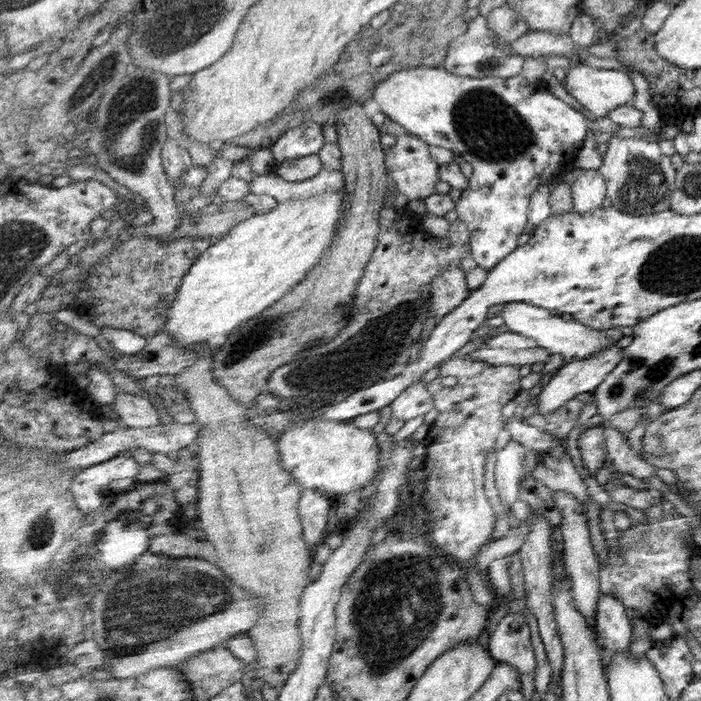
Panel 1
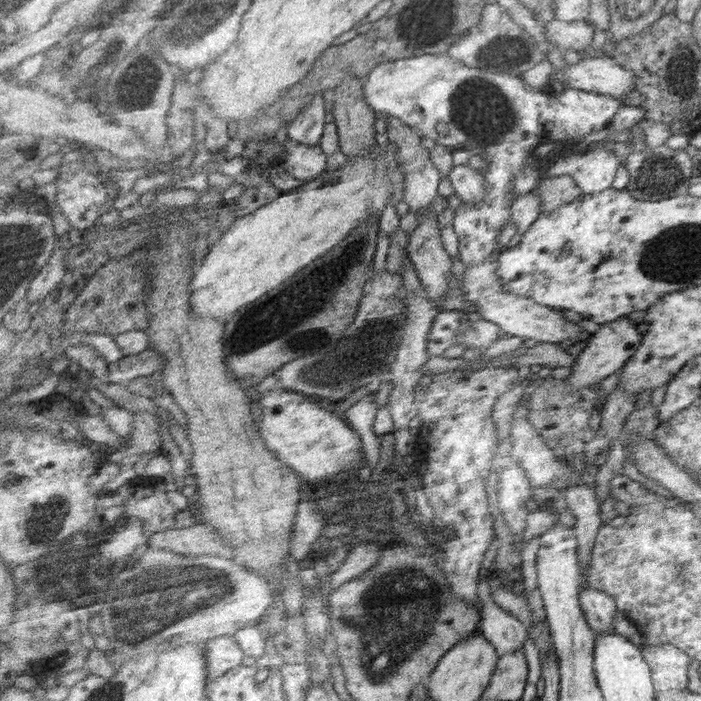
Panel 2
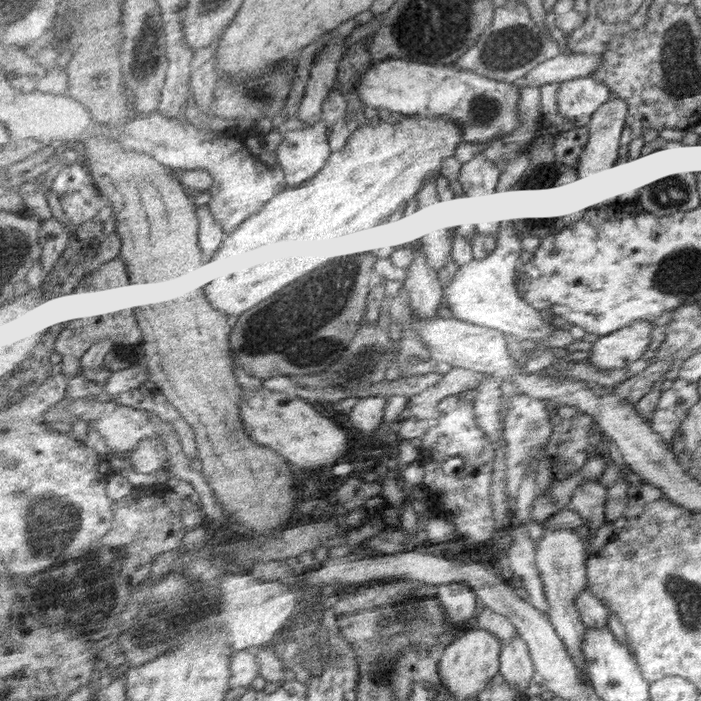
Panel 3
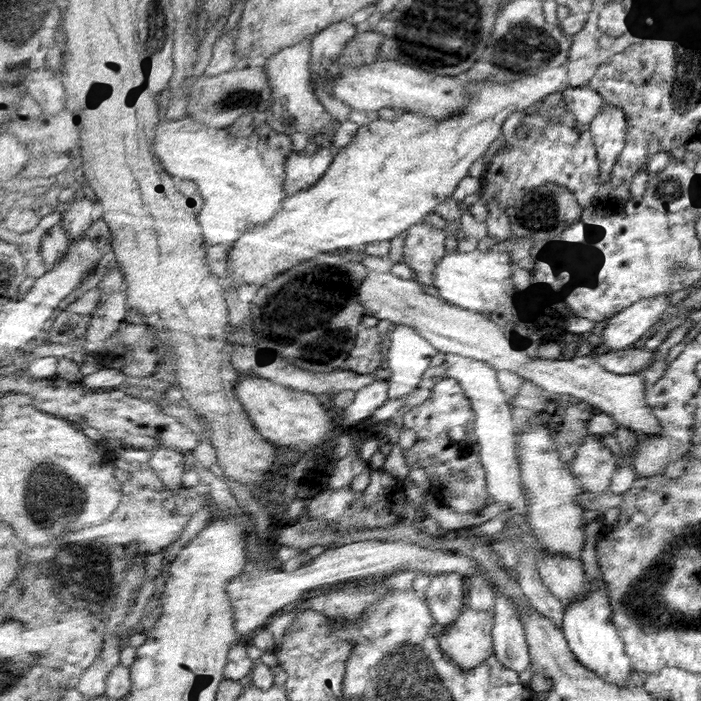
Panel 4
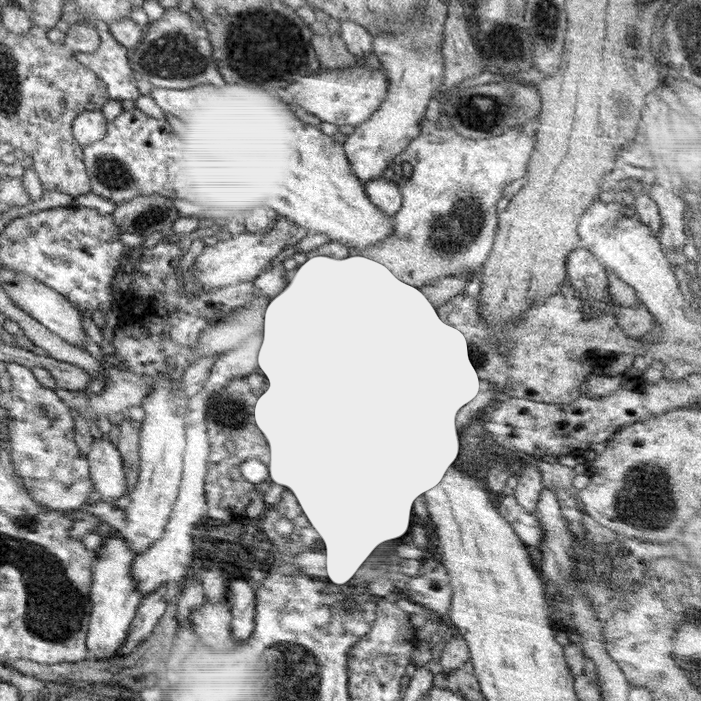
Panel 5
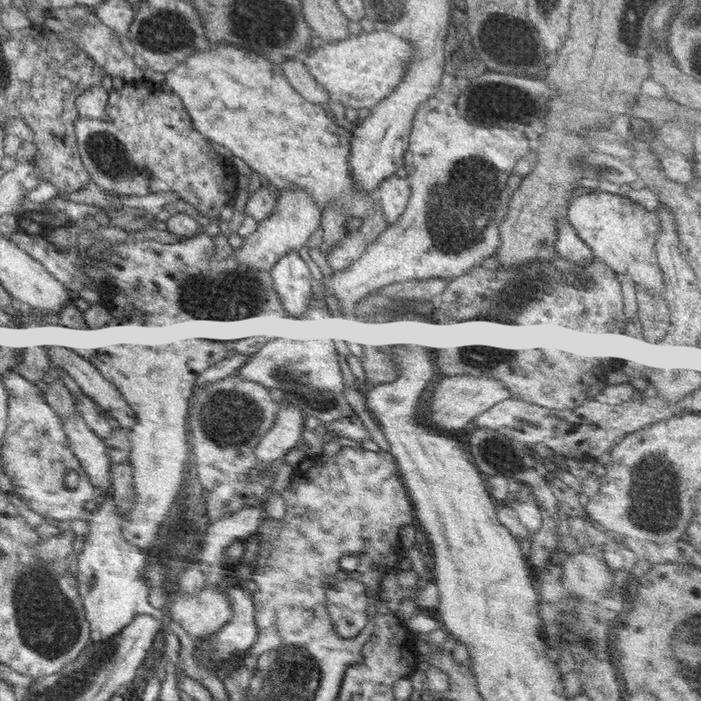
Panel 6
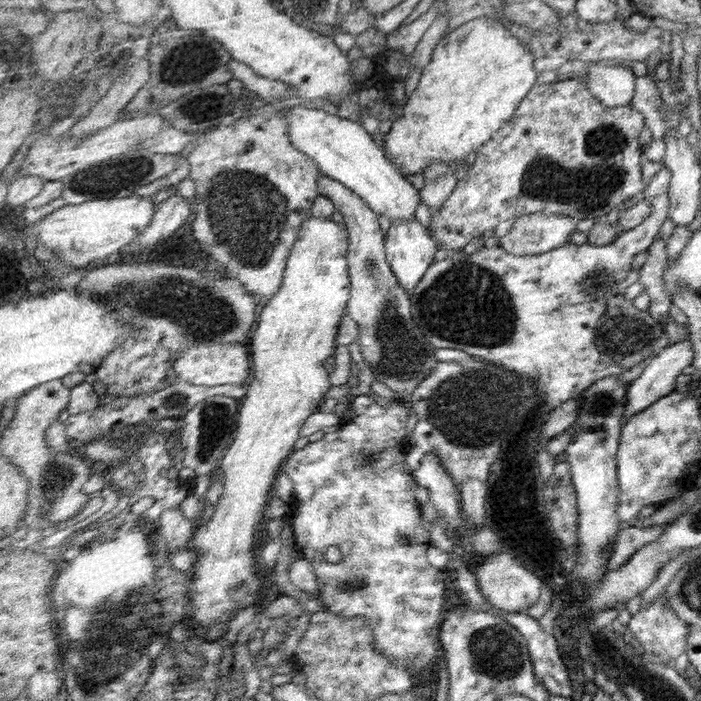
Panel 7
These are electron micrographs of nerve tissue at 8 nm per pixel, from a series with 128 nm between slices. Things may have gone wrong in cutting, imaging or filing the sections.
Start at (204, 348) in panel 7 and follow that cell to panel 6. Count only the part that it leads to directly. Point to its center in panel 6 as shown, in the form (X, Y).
(456, 399)

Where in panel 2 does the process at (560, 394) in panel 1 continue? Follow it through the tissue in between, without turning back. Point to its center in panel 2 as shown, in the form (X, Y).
(614, 345)

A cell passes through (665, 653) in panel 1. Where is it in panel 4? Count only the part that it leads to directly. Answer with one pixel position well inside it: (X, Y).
(683, 687)

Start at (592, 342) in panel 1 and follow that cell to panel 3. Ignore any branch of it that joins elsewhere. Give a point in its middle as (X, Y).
(485, 294)

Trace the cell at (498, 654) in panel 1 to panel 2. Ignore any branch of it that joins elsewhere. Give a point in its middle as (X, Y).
(508, 634)

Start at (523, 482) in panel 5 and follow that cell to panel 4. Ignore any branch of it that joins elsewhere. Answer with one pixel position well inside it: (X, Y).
(169, 464)

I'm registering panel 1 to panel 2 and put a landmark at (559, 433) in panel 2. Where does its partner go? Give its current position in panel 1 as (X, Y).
(552, 432)

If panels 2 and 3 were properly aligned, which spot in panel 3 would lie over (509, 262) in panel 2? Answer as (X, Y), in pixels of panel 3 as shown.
(512, 272)

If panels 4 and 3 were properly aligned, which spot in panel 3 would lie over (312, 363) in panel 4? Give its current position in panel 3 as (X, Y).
(305, 370)

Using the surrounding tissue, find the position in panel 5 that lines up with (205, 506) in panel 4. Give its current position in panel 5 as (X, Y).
(501, 505)

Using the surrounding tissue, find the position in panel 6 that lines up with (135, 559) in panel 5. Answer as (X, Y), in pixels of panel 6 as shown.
(131, 567)

